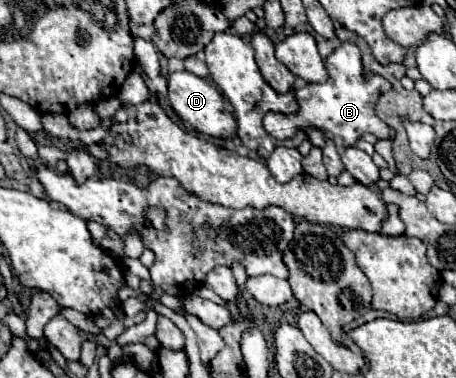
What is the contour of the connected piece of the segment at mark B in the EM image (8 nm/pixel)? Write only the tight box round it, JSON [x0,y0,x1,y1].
[264,41,392,149]

